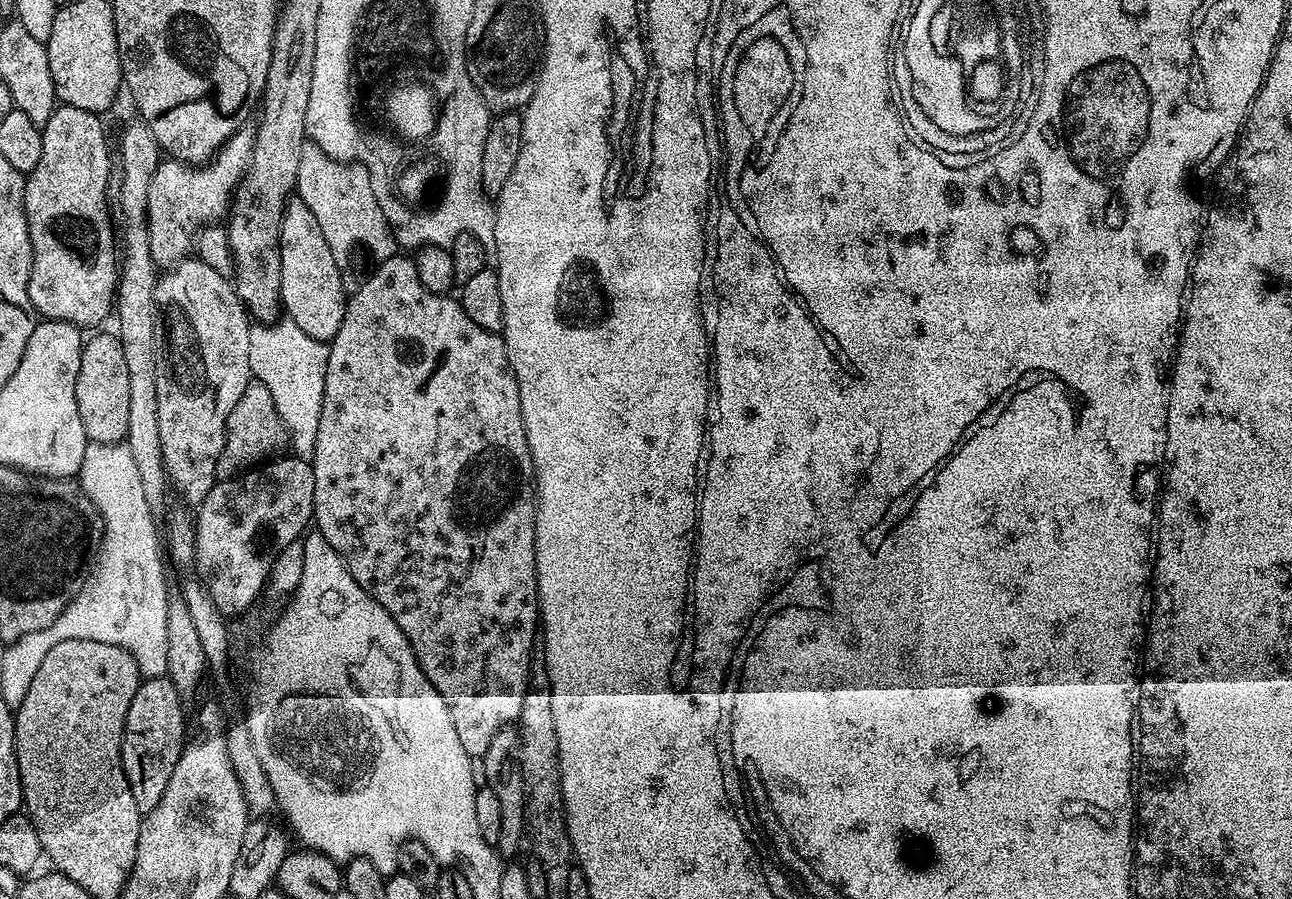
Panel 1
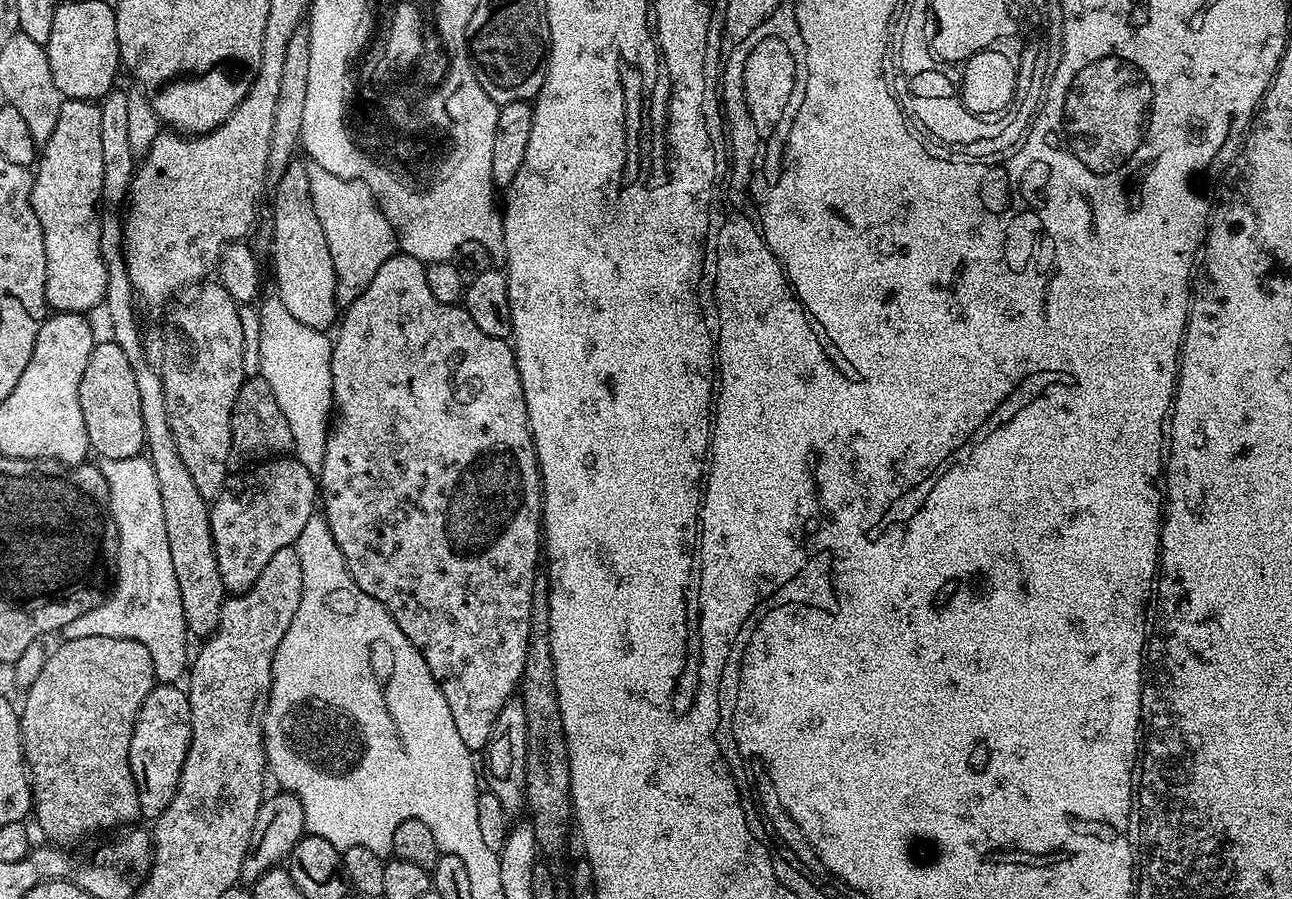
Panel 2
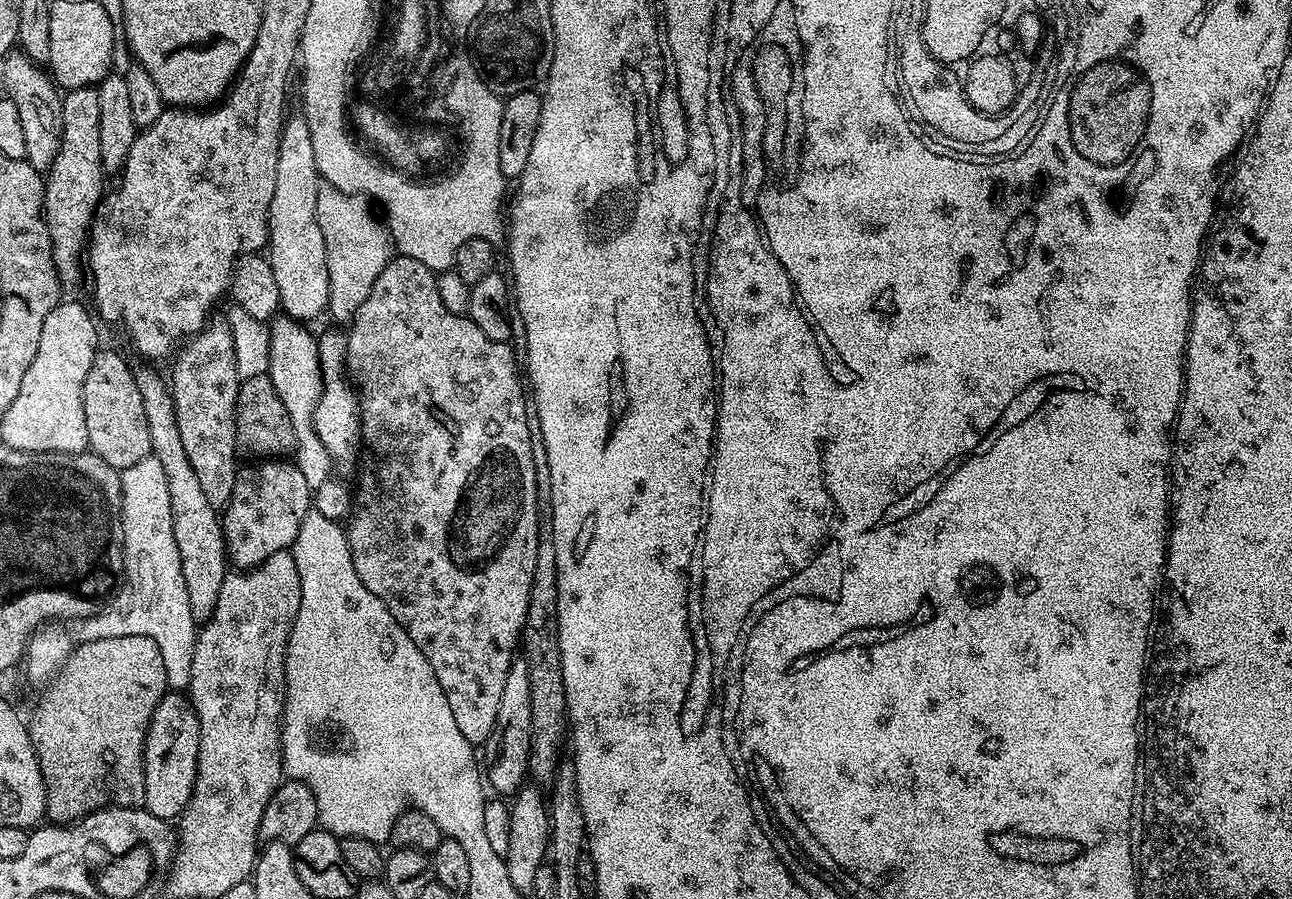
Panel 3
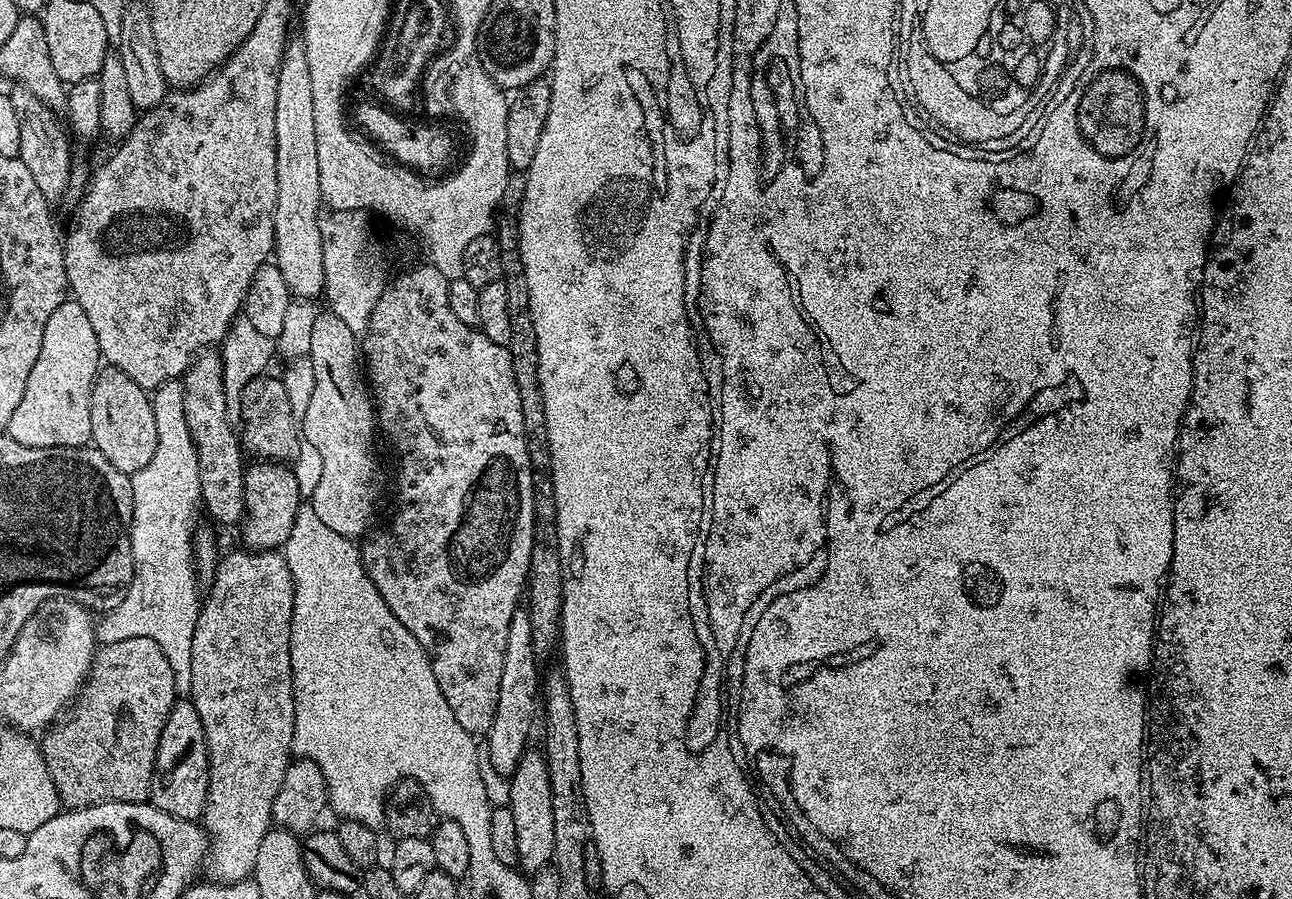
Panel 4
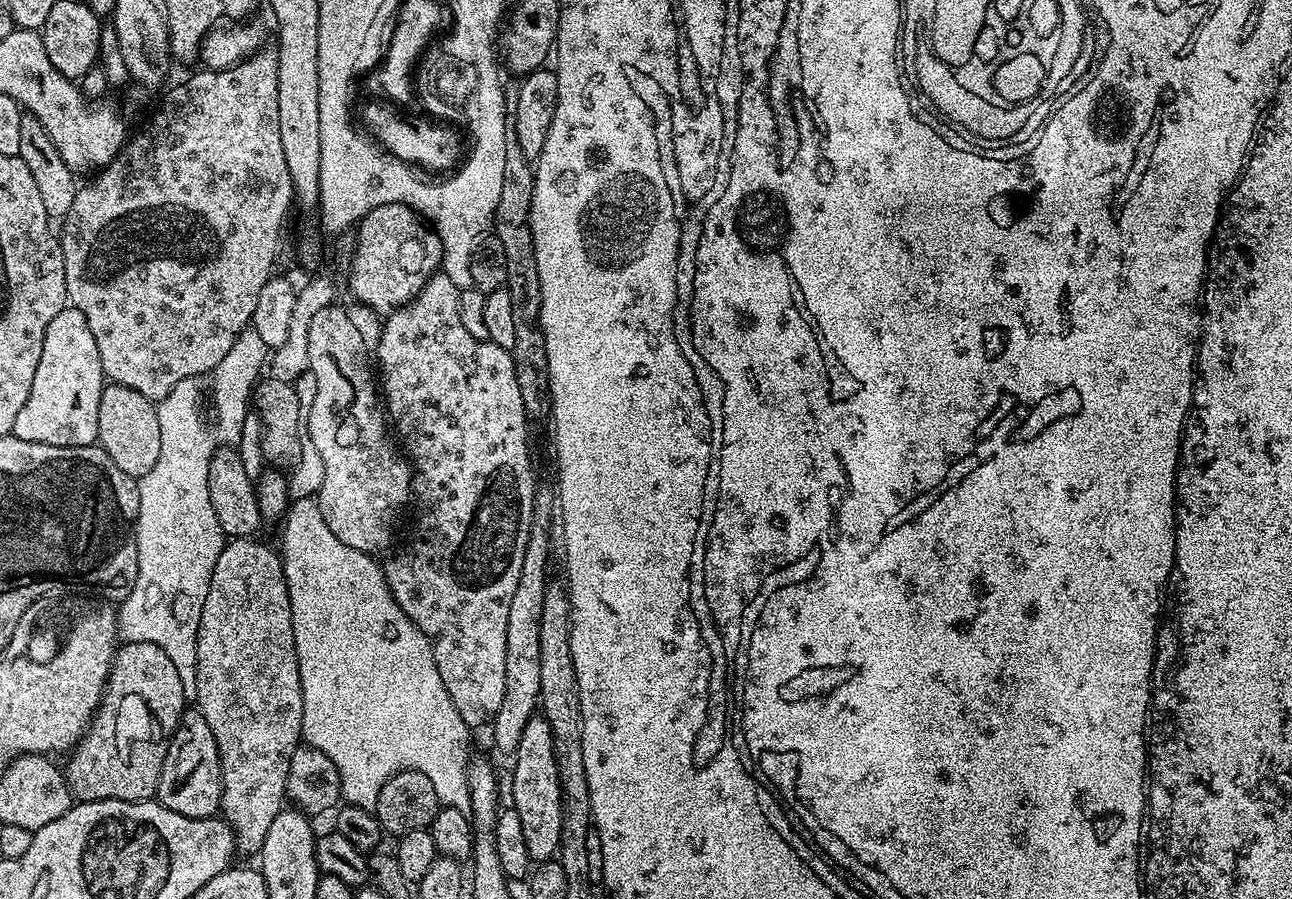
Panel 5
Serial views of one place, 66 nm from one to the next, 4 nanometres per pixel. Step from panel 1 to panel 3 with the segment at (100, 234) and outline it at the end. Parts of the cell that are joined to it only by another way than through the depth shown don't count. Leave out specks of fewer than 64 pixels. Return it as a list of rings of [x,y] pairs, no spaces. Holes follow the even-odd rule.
[[[95,87],[69,88],[62,96],[60,149],[44,182],[44,221],[50,230],[52,257],[61,285],[68,286],[82,272],[88,234],[96,218],[96,207],[105,195],[106,173],[98,146],[98,94]]]

